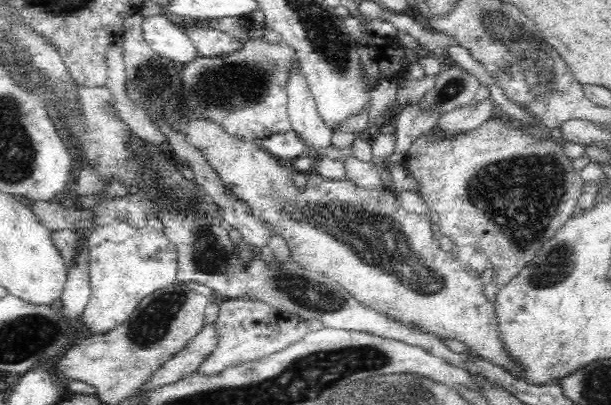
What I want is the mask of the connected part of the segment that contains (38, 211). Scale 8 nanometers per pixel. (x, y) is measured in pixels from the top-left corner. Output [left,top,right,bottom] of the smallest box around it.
[16,196,91,231]

